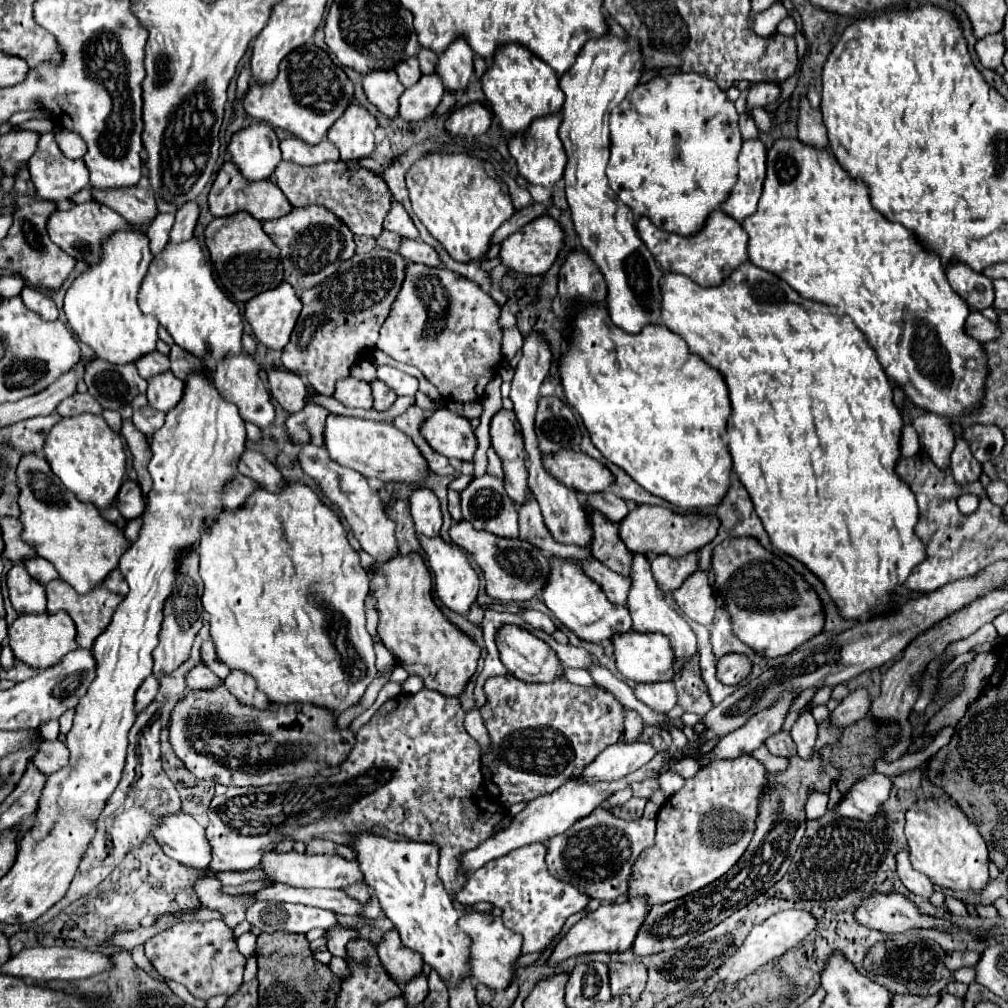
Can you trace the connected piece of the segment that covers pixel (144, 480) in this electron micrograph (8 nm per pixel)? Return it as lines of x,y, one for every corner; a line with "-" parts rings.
122,421
122,435
126,437
126,443
128,443
128,447
130,447
132,455
134,455
134,469
138,471
138,481
140,481
144,497
146,497
148,491
150,491
150,475
146,471
150,451
148,451
146,437
134,427
132,421

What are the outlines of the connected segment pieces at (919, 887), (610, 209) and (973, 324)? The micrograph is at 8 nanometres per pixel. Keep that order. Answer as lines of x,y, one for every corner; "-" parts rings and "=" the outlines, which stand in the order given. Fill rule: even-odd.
900,851
900,853
898,853
896,873
898,873
900,881
904,883
904,887
906,887
910,893
920,895
922,899
930,899
930,897
932,897
934,885
930,883
930,879
926,879
926,875
914,871
914,867
910,865
910,859
908,859
908,851
=
610,33
602,39
588,41
578,53
572,69
560,77
560,89
564,91
566,101
558,129
568,155
564,169
566,197
580,245
584,253
594,259
596,267
606,279
606,309
612,323
632,335
640,333
646,325
662,323
660,279
664,273
642,243
634,213
624,203
618,203
618,197
614,191
610,191
604,171
608,167
610,149
610,111
618,107
636,87
640,79
638,67
642,67
642,63
638,63
636,39
622,41
=
972,313
968,317
968,321
966,321
966,333
972,335
980,343
988,343
988,341
998,339
1002,335
1002,331
990,319
986,319
982,313

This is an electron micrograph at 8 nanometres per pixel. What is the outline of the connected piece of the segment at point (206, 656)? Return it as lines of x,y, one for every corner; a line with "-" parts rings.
208,639
204,645
202,645
202,663
210,669
210,671
214,671
220,679
226,679
228,677
228,673
230,673
230,669
216,657
216,647
214,647
214,641
212,639

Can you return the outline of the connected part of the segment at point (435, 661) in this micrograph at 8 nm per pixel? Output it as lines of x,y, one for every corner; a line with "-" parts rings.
396,553
386,563
376,565
370,575
370,597
376,601
376,611
380,615
378,637
384,647
392,651
394,659
408,675
422,677
426,689
458,697
476,671
480,649
434,605
430,595
432,579
424,559
418,553

